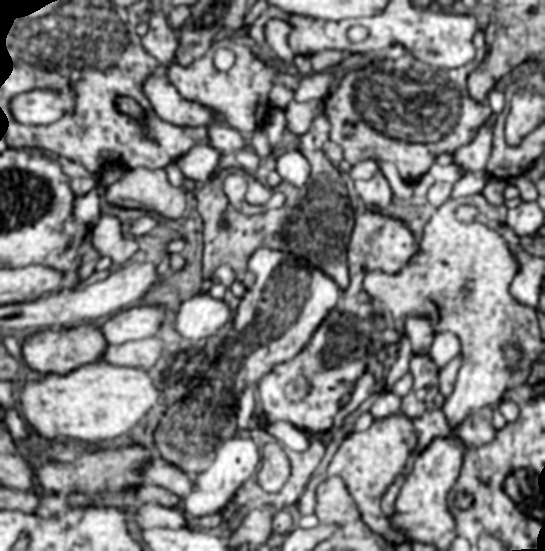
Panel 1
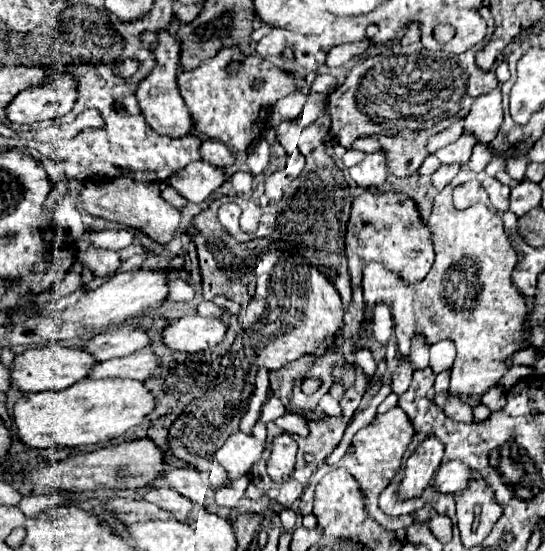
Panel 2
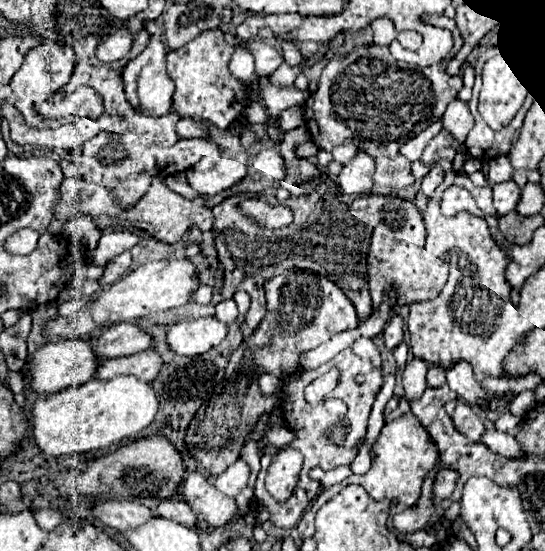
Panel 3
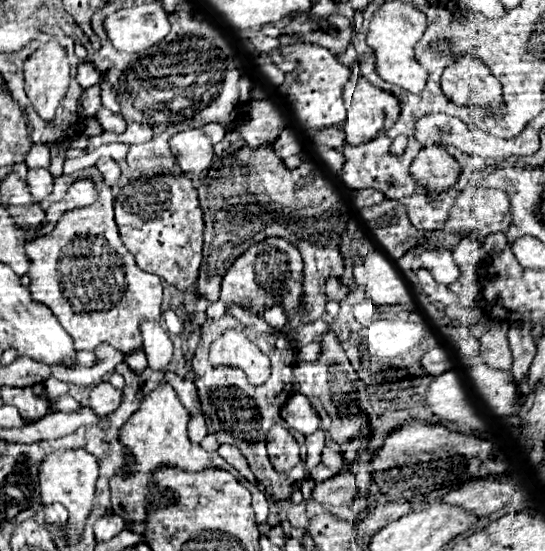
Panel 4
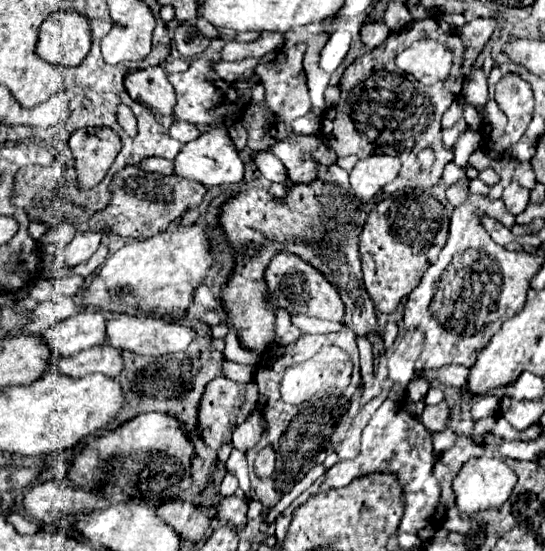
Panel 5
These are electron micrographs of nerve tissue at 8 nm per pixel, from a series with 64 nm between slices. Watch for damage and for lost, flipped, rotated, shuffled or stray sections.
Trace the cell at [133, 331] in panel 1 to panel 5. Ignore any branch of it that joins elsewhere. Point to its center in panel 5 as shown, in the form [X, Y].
[86, 329]

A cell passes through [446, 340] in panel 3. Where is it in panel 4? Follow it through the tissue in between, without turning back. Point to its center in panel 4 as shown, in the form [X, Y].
[79, 271]

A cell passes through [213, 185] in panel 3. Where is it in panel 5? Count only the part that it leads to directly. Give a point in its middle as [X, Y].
[210, 160]

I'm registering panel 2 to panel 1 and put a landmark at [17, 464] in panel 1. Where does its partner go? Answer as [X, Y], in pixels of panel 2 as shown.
[9, 465]

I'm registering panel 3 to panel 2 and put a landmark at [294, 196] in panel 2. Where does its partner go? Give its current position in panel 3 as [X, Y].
[310, 218]

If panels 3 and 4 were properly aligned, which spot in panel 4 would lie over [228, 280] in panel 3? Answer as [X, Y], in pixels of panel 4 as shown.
[344, 251]

